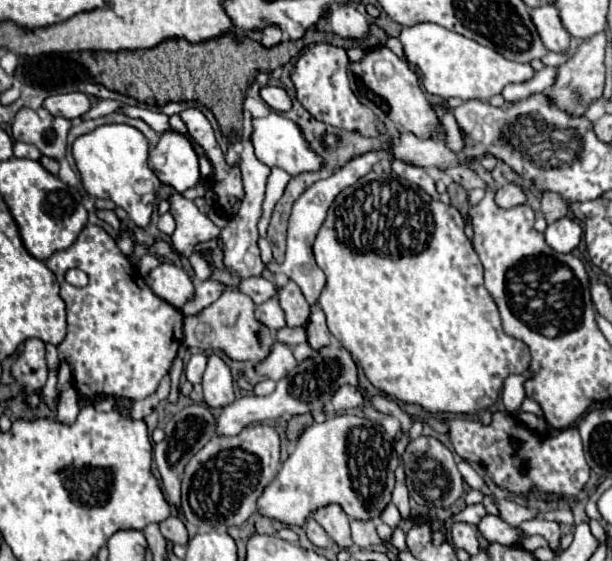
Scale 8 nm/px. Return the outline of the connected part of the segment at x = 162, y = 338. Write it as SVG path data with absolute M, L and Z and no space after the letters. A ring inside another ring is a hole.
M86 225L78 235L76 243L68 249L54 253L44 261L46 267L56 275L60 285L60 297L66 303L66 323L68 335L58 345L60 363L68 363L72 369L72 385L80 397L86 397L94 403L98 397L120 397L130 401L146 399L156 393L160 379L170 371L170 365L176 357L176 351L182 343L182 311L156 297L152 289L144 283L138 269L126 259L126 255L118 249L114 237L110 237L98 225ZM72 267L82 269L88 275L86 287L72 287L64 281L64 273Z

